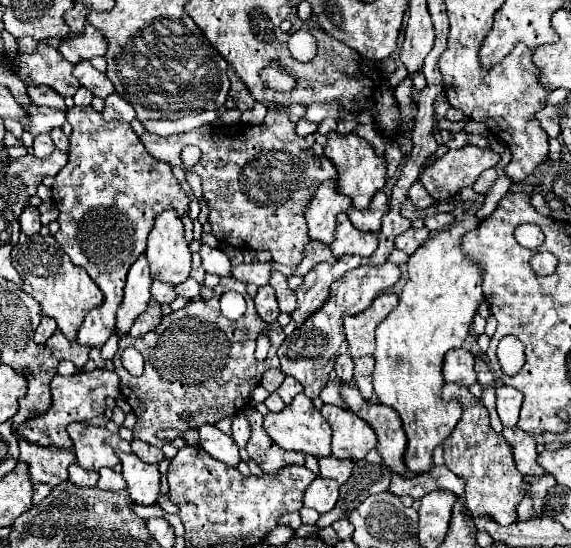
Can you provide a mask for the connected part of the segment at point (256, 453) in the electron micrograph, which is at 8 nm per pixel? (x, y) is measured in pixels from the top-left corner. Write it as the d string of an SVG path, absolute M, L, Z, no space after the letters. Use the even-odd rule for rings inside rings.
M246 405L242 413L246 415L246 419L252 427L252 437L246 445L246 451L260 465L260 469L264 473L276 473L280 467L286 467L286 465L292 465L292 463L298 463L298 465L304 463L304 453L284 451L268 437L268 433L264 433L262 415L256 411L256 407Z

